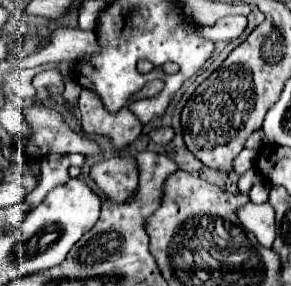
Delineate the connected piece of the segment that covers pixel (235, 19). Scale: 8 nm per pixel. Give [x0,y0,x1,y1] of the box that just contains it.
[198,16,248,42]

